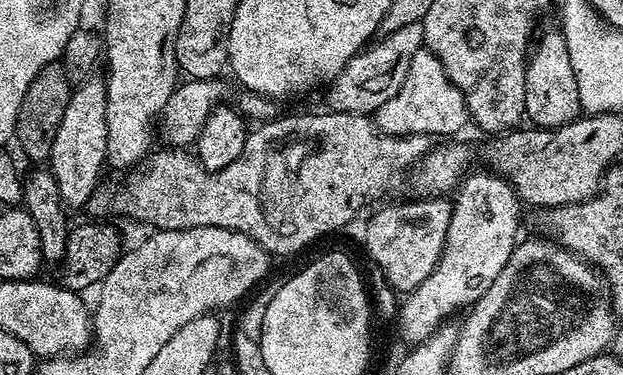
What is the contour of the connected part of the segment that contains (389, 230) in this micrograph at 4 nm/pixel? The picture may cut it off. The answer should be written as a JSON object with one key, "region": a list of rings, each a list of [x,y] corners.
{"region":[[[446,196],[442,197],[425,197],[422,199],[410,199],[411,201],[399,201],[396,205],[383,205],[371,218],[367,221],[367,230],[363,233],[363,245],[367,248],[369,256],[375,260],[377,268],[383,272],[383,277],[395,289],[400,289],[400,294],[406,295],[412,293],[421,283],[425,283],[425,279],[429,279],[429,275],[433,275],[433,271],[437,267],[437,263],[441,259],[441,251],[445,247],[445,235],[449,235],[449,219],[451,218],[452,202]]]}

